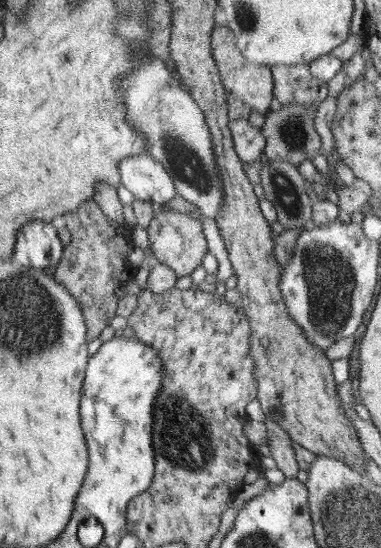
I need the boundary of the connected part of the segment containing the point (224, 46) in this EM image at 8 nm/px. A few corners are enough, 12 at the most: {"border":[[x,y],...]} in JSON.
{"border":[[220,22],[211,53],[227,92],[266,115],[275,106],[270,65],[252,63]]}

